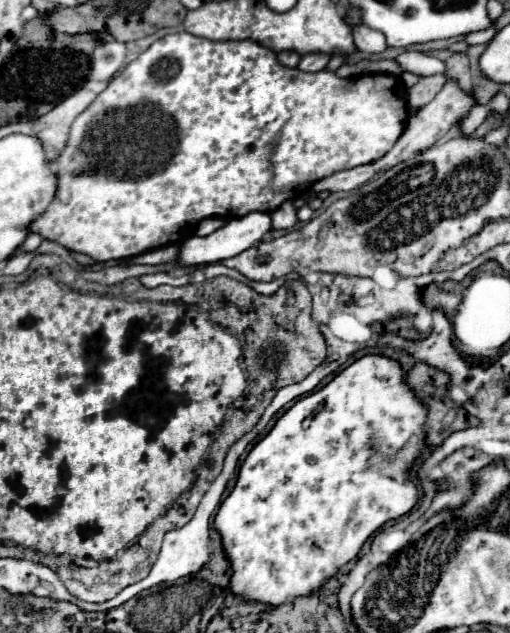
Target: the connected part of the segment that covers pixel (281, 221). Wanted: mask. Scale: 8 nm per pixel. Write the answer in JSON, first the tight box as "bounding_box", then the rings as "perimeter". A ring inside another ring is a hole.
{"bounding_box":[272,202,298,228],"perimeter":[[[284,202],[276,212],[272,212],[272,226],[274,228],[292,228],[298,222],[296,218],[296,208],[292,202]]]}

